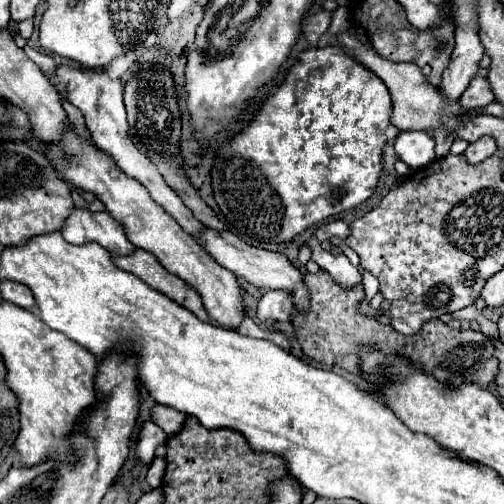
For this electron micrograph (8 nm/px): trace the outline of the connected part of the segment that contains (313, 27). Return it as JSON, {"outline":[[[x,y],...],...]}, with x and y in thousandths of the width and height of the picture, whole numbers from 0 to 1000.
{"outline":[[[655,22],[619,26],[603,42],[603,73],[615,81],[615,89],[627,89],[631,85],[631,77],[651,62],[655,46],[659,46],[659,26]]]}

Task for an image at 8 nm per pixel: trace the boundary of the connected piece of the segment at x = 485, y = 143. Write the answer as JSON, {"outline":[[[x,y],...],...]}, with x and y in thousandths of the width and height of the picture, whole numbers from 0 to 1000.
{"outline":[[[952,272],[948,280],[940,280],[940,284],[929,288],[929,296],[921,300],[921,312],[937,327],[948,327],[948,323],[956,323],[960,315],[968,315],[984,300],[988,300],[988,292],[984,292],[984,280],[976,272]]]}

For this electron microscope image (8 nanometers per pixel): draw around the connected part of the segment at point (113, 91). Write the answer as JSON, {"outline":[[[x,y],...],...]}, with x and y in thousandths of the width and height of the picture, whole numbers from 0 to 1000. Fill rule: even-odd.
{"outline":[[[115,133],[111,137],[111,169],[131,173],[135,181],[135,200],[143,208],[151,208],[167,236],[171,236],[171,252],[183,268],[183,280],[210,300],[214,308],[226,312],[226,319],[234,323],[234,331],[254,343],[254,351],[274,355],[302,387],[302,395],[321,407],[361,450],[369,462],[377,462],[381,470],[397,470],[397,462],[409,454],[397,438],[389,438],[389,431],[381,427],[381,419],[357,399],[357,387],[341,379],[341,371],[329,367],[325,351],[317,351],[317,339],[310,335],[310,327],[302,327],[302,319],[294,319],[294,312],[286,304],[278,304],[278,296],[270,296],[270,288],[262,288],[262,276],[254,272],[254,236],[250,236],[250,216],[242,204],[242,169],[238,161],[222,161],[214,157],[210,141],[190,145],[190,141],[163,141],[163,137],[139,137],[139,133]]]}

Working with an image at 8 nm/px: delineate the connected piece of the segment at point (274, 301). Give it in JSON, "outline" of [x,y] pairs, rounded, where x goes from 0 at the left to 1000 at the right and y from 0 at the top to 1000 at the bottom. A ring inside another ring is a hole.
{"outline":[[[528,577],[512,597],[512,637],[516,641],[575,641],[579,593],[571,581]]]}

